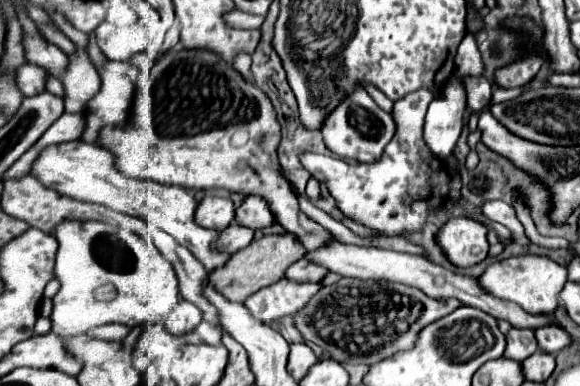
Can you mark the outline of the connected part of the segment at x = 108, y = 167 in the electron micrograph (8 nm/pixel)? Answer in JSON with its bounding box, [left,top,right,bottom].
[32,140,232,272]

